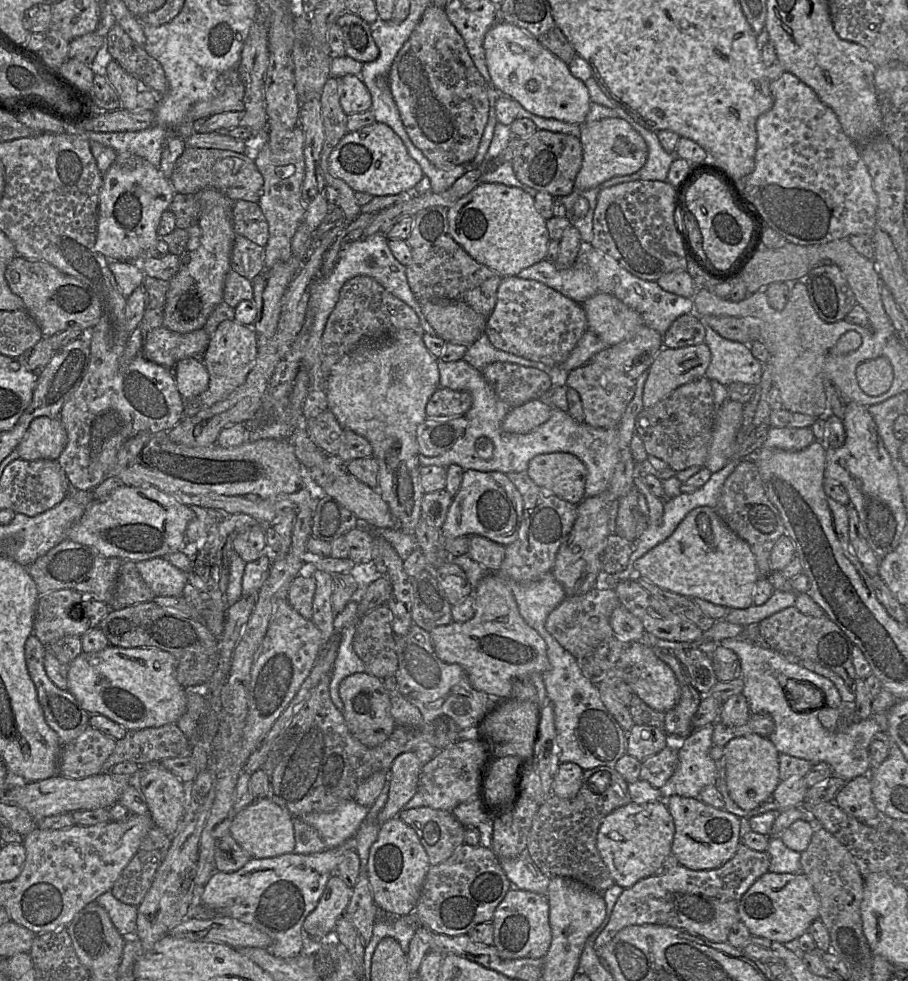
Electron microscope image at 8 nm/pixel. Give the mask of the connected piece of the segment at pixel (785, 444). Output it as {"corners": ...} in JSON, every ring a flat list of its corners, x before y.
{"corners":[[771,427,763,444,764,448,785,451,800,451,815,441,811,428,775,428]]}

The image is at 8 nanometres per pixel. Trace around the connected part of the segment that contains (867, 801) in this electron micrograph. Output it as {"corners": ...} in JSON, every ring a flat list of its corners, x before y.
{"corners":[[860,775,847,781,837,793,834,803,860,820,873,820,881,815,873,801,869,775]]}

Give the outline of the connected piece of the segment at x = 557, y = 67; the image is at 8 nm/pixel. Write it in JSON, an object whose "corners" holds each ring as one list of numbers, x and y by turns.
{"corners":[[497,21,486,36,485,48,495,89,510,95,526,110,539,116,579,124,586,123,592,101,585,81,574,76,569,63,547,49,526,28,513,22]]}

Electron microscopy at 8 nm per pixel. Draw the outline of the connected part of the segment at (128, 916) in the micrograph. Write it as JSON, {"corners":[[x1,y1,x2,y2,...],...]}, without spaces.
{"corners":[[111,892,102,894,96,902,108,912,121,936,129,939,130,935,137,934,137,907,120,902]]}

